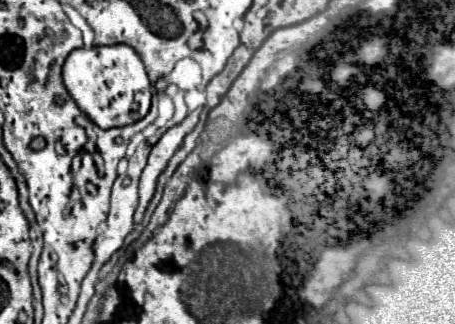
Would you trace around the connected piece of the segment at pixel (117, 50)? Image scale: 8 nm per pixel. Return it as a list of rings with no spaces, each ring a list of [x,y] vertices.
[[[129,45],[75,49],[63,65],[63,81],[79,109],[101,129],[131,125],[143,119],[151,107],[151,79]]]

